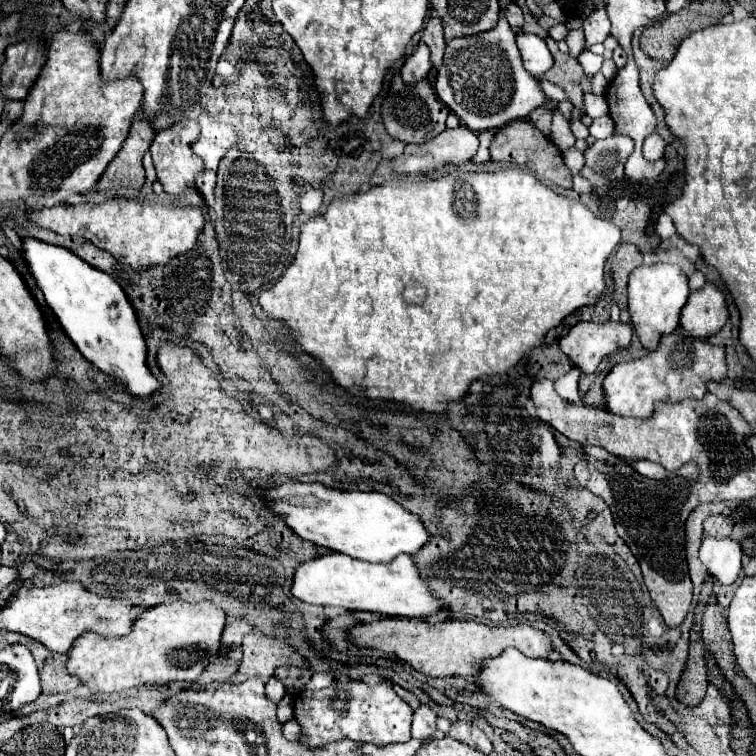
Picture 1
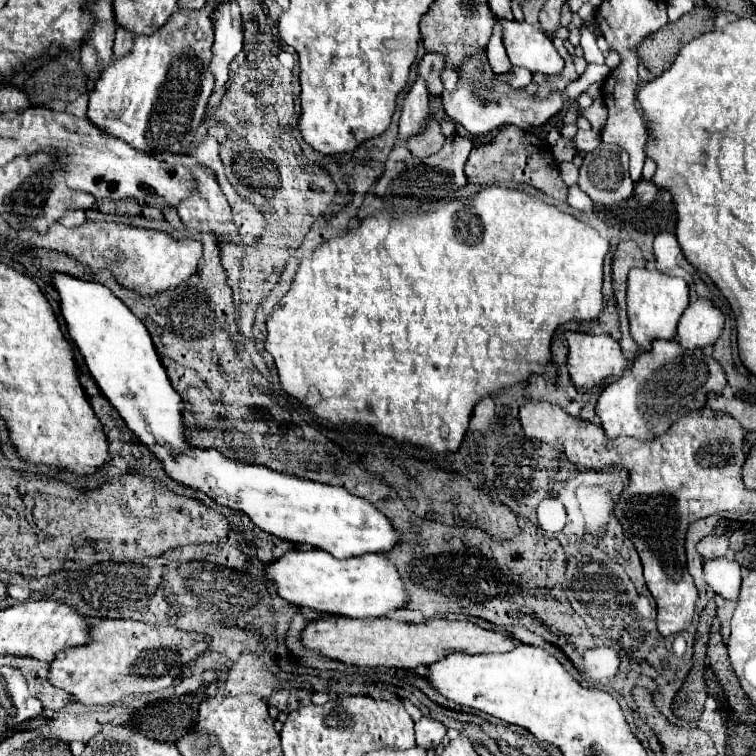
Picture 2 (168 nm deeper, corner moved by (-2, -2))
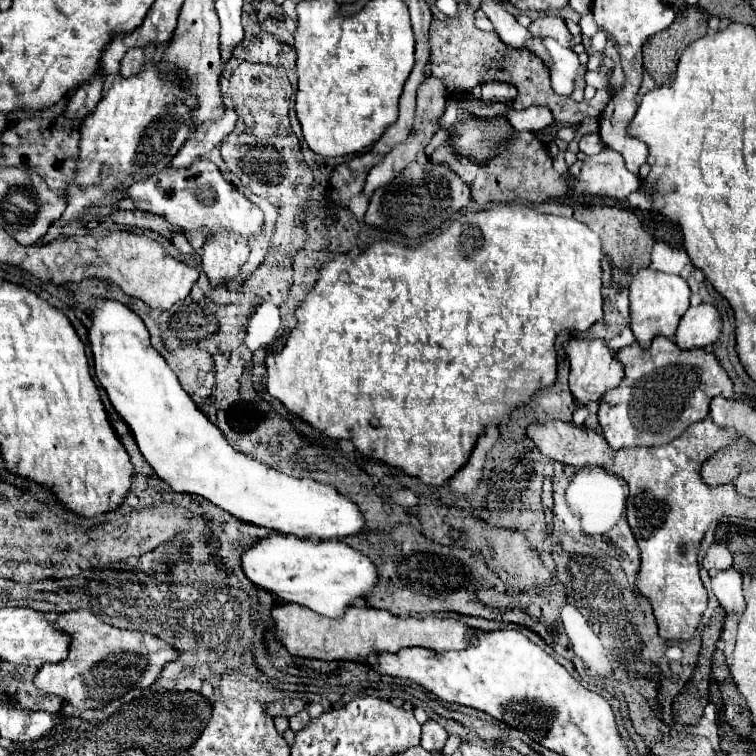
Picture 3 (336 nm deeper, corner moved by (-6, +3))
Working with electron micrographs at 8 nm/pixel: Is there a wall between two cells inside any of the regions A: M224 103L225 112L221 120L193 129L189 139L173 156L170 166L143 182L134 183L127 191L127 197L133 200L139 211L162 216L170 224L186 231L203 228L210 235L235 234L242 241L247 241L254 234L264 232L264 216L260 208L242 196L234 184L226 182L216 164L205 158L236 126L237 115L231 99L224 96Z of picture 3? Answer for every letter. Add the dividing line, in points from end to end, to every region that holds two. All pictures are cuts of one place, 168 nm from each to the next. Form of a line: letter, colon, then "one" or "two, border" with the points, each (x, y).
A: two, border (204, 157), (202, 156), (187, 168), (172, 169), (169, 167)

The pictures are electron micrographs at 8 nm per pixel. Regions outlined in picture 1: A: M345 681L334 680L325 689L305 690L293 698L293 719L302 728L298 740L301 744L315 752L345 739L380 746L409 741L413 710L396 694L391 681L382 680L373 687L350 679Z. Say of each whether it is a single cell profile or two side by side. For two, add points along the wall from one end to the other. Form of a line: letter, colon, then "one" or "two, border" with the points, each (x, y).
A: one

